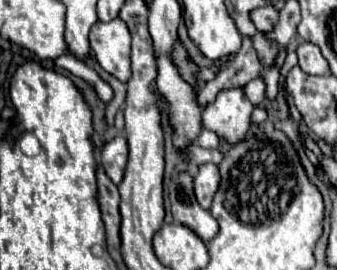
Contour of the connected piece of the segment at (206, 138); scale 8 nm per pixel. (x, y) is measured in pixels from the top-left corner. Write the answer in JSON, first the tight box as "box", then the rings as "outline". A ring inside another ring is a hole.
{"box":[197,129,219,149],"outline":[[[203,129],[201,135],[199,135],[199,139],[197,139],[197,145],[203,147],[203,149],[217,149],[219,147],[219,137],[213,131]]]}

